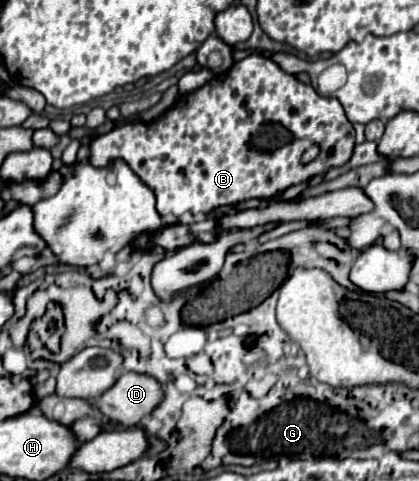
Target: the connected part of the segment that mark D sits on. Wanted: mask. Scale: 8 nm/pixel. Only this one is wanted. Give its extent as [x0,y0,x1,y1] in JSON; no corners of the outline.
[94,372,164,426]

